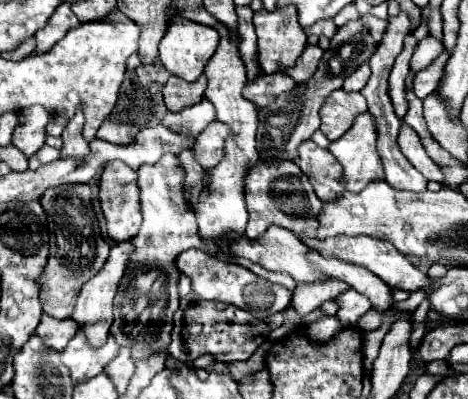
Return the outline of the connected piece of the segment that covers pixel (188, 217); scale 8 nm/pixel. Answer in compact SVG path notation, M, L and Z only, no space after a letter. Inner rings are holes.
M166 153L153 165L141 165L137 173L139 173L143 225L139 233L135 235L135 239L131 241L135 247L135 251L131 253L131 259L173 259L175 261L179 253L191 247L217 255L219 251L213 243L203 243L203 239L199 239L195 215L191 213L191 207L187 205L183 197L185 169L180 166L178 157L172 153Z

